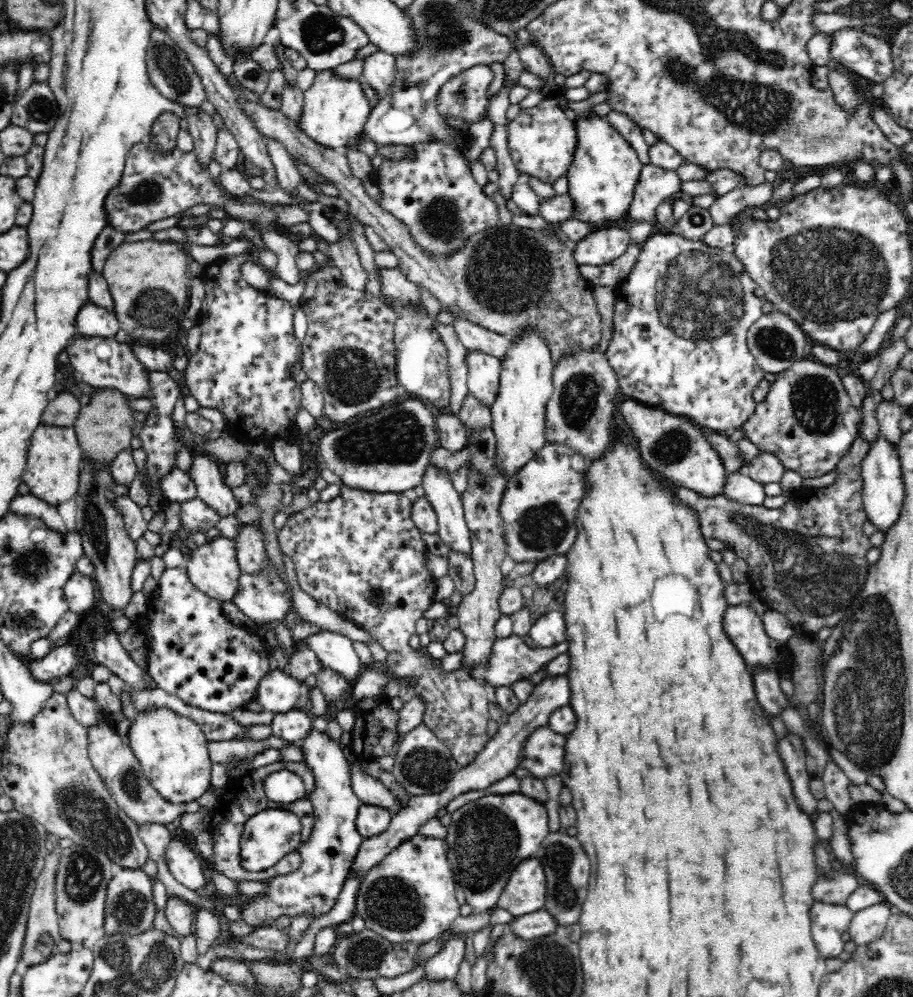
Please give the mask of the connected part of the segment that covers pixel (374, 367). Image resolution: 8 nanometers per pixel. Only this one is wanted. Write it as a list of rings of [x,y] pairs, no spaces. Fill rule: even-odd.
[[[328,262],[307,272],[301,272],[304,283],[301,307],[306,314],[308,330],[301,341],[301,357],[298,362],[308,379],[316,382],[323,392],[323,416],[332,422],[346,422],[358,418],[358,414],[380,408],[390,400],[403,398],[403,390],[397,381],[394,329],[397,314],[388,304],[365,291],[354,291],[344,283],[341,270]]]

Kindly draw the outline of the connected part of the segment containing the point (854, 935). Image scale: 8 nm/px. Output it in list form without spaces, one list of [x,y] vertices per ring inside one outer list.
[[[884,902],[854,912],[847,930],[852,942],[860,946],[860,944],[880,938],[880,935],[886,930],[888,919],[893,911],[893,908]]]

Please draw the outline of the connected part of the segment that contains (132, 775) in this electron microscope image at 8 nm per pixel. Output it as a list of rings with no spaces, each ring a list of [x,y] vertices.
[[[111,721],[100,722],[96,726],[86,727],[88,731],[88,754],[92,765],[102,777],[108,792],[118,803],[122,812],[126,813],[136,824],[170,824],[188,812],[198,812],[200,804],[198,799],[184,803],[172,803],[164,800],[162,795],[152,787],[144,771],[140,767],[140,762],[136,759],[131,746],[126,744],[126,740],[116,733],[116,729]]]

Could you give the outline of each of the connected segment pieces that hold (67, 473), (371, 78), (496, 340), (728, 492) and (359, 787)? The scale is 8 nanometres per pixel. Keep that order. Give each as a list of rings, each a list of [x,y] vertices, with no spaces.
[[[40,423],[31,436],[22,481],[28,485],[36,499],[56,507],[76,497],[82,462],[82,448],[73,427],[46,426]]]
[[[378,51],[365,58],[360,76],[381,96],[394,84],[396,78],[396,59],[394,55]]]
[[[454,311],[450,315],[453,318],[451,325],[466,350],[480,351],[500,359],[500,362],[503,361],[511,343],[510,338],[474,324],[470,320],[460,317],[460,315],[456,315]]]
[[[739,472],[727,475],[727,482],[721,491],[722,496],[742,504],[763,505],[764,485]]]
[[[358,761],[349,762],[349,764],[351,764],[352,789],[354,789],[354,793],[356,793],[362,804],[387,808],[393,814],[400,812],[405,807],[402,802],[398,803],[396,792],[384,786],[379,779],[364,773],[361,769],[362,764]]]

